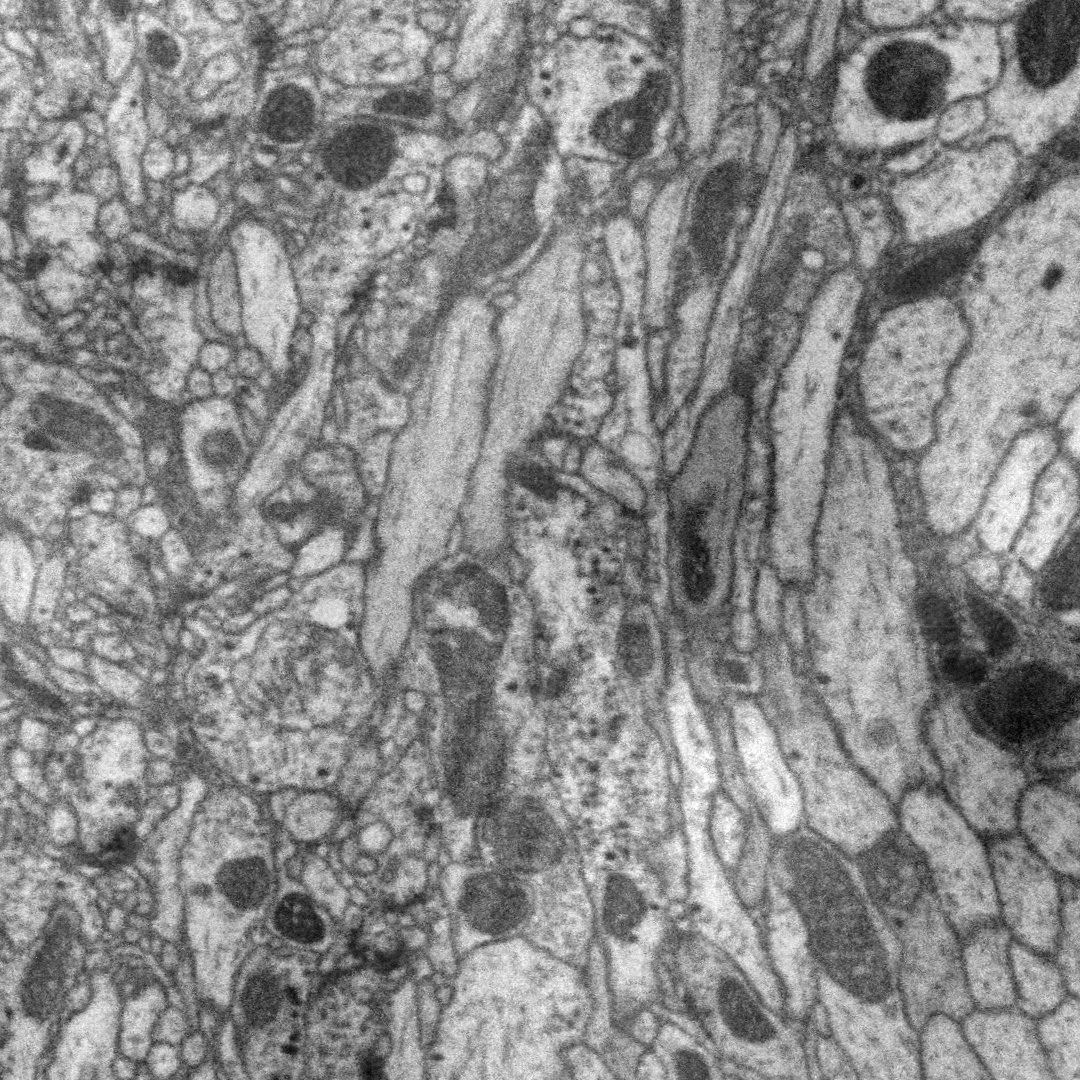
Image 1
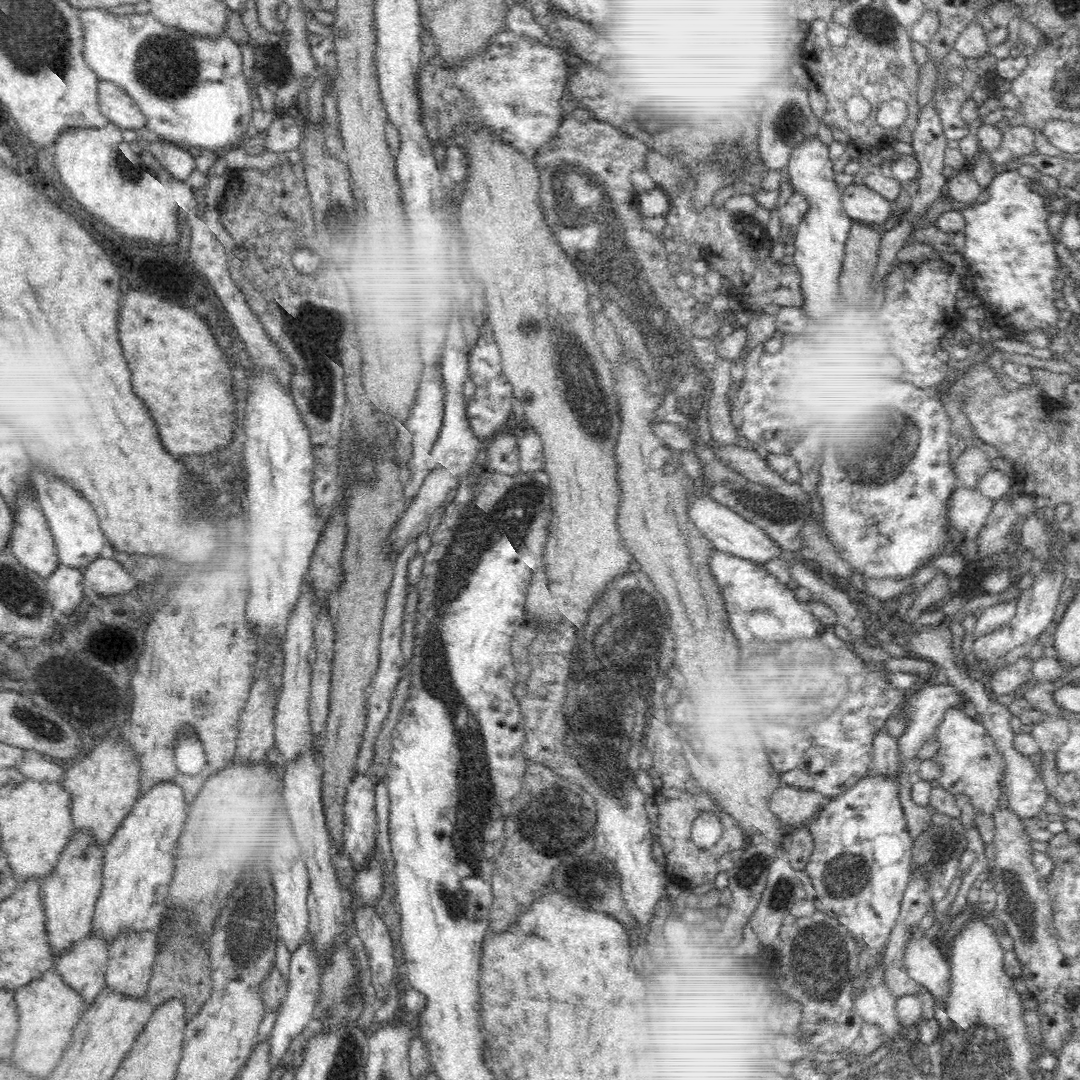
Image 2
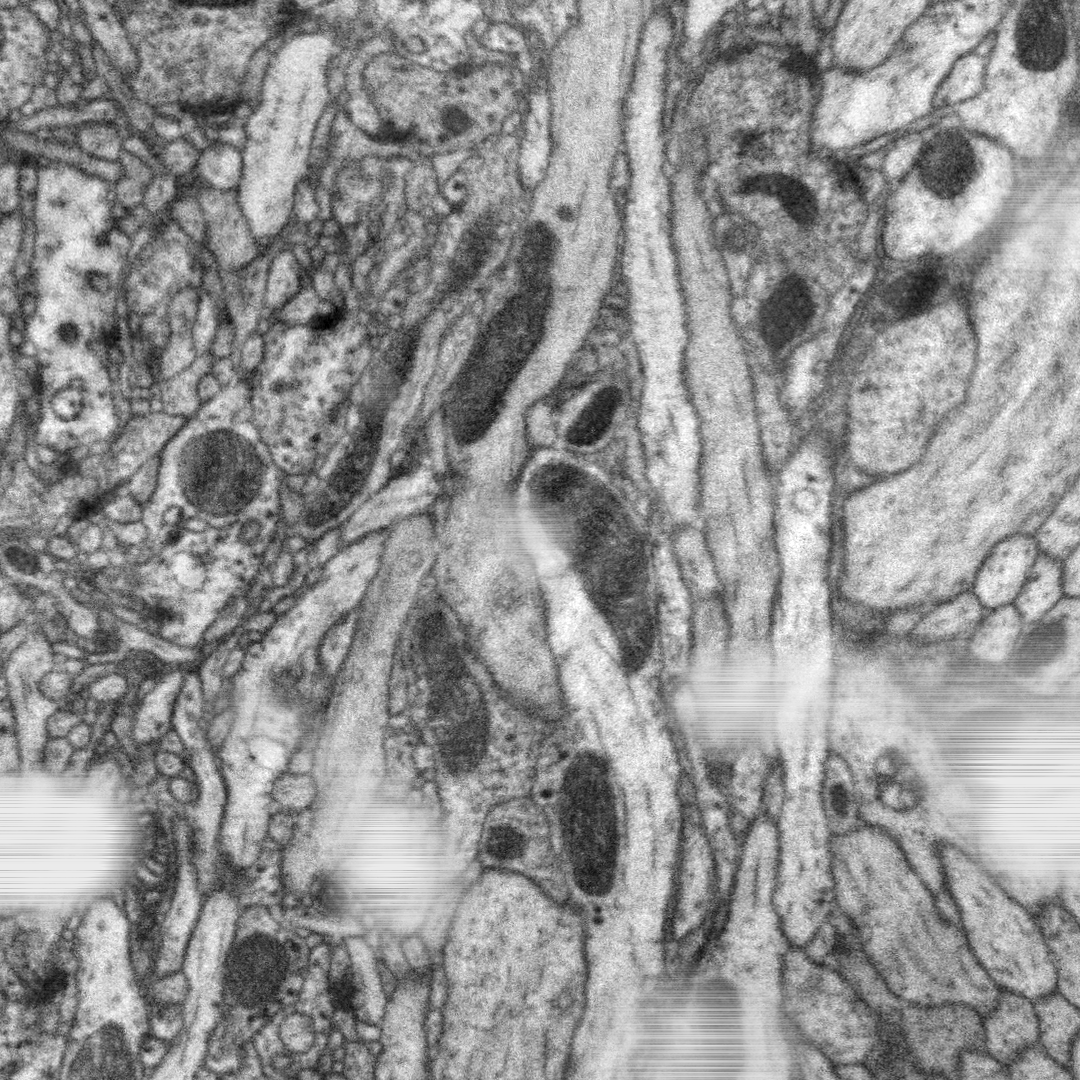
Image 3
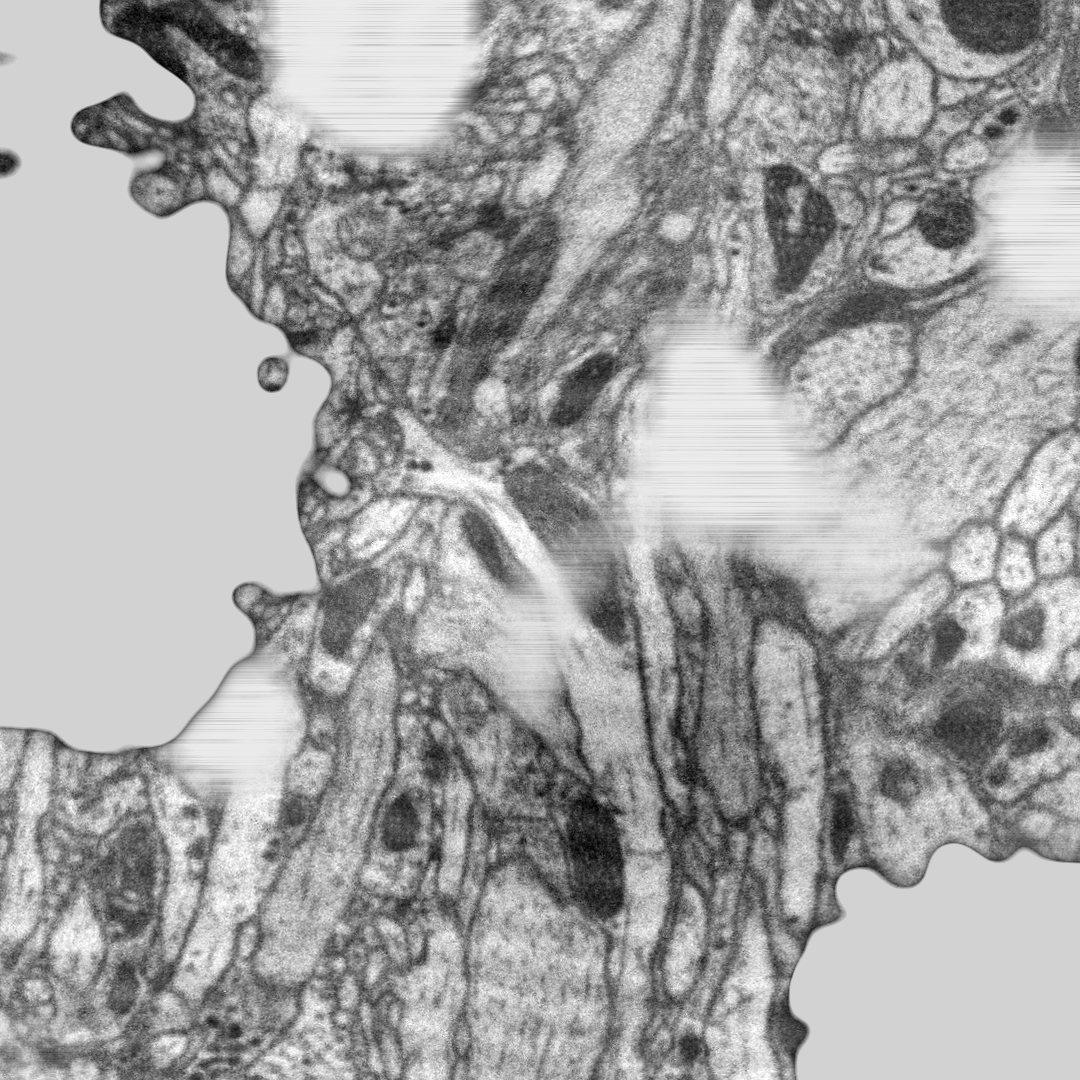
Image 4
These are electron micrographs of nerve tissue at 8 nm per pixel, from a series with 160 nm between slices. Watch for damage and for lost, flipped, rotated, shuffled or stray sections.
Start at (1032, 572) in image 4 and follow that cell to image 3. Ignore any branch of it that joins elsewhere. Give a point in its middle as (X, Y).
(1043, 590)

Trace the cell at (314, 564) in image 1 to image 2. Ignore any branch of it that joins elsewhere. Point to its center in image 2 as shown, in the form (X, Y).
(731, 536)

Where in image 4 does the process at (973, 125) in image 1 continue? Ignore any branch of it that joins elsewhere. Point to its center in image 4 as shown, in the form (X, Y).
(966, 153)

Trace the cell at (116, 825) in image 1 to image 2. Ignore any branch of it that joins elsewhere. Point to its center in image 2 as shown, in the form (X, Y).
(971, 768)

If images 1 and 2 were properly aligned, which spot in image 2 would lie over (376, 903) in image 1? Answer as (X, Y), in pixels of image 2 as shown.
(708, 884)

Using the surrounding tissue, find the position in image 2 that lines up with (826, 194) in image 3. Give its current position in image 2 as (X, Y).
(251, 192)

